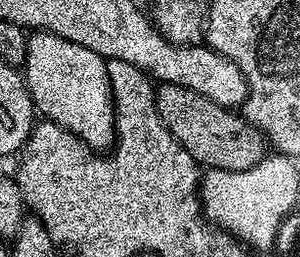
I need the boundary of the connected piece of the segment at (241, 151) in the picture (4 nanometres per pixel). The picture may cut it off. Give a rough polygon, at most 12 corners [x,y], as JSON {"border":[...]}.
{"border":[[159,84],[161,122],[204,169],[240,172],[268,155],[238,111]]}

